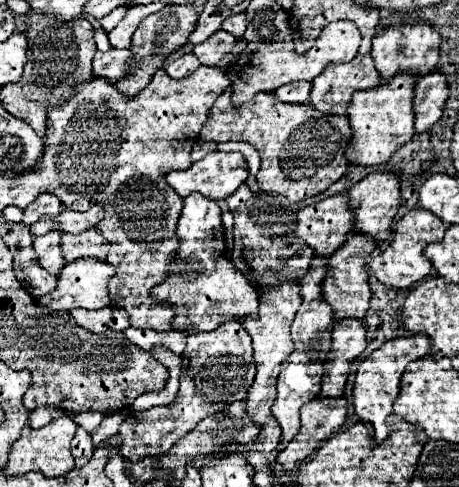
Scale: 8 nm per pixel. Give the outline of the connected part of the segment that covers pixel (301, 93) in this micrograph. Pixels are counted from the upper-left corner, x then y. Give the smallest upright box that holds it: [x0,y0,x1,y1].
[274,83,310,103]

